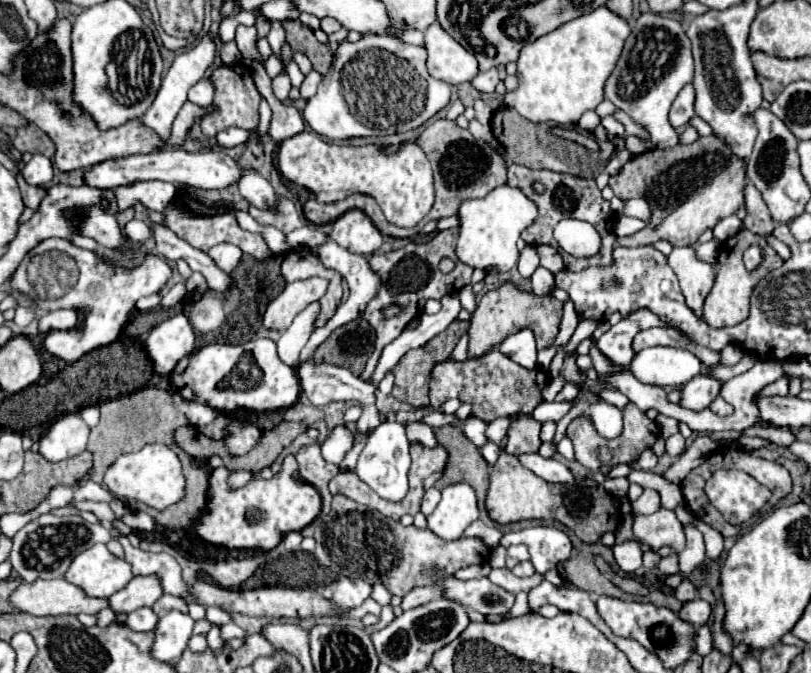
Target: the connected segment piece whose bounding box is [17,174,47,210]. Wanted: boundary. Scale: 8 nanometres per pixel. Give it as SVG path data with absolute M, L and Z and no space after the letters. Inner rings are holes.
M17 174L17 182L19 182L21 196L23 196L23 204L25 204L27 208L31 208L31 210L37 210L39 204L41 204L41 200L43 200L43 196L47 194L47 190L45 190L45 188L33 188L33 186L29 186L29 184L23 180L23 176L19 176L19 174Z

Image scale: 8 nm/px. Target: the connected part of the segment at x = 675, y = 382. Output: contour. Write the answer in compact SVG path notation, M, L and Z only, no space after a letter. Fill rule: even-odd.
M653 346L639 352L627 368L643 384L679 388L701 372L701 360L689 350Z

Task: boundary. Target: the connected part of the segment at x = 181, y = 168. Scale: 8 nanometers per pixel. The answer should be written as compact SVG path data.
M167 148L167 150L153 150L151 154L131 154L123 158L113 158L99 162L91 168L83 170L83 182L95 188L117 188L141 180L167 180L173 184L187 184L195 188L225 188L237 182L241 176L241 168L237 162L223 152L201 150L201 152L187 152L183 148Z

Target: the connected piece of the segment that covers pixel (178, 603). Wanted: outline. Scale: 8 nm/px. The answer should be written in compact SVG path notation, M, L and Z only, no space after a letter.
M165 594L159 598L159 602L153 606L155 614L161 614L161 612L169 612L169 610L179 610L183 614L187 614L187 604L183 598L179 596L171 596L171 594Z

